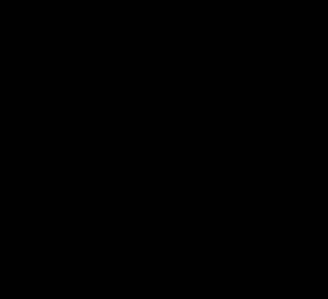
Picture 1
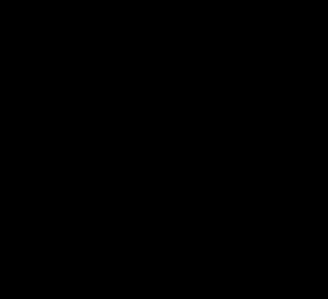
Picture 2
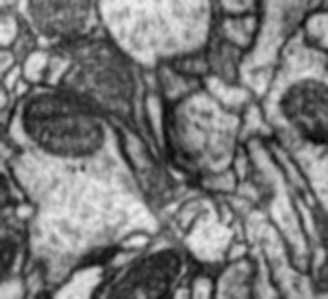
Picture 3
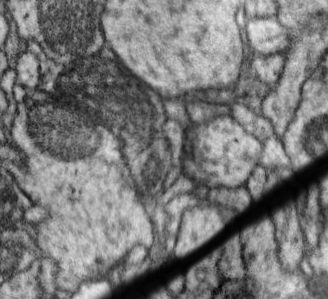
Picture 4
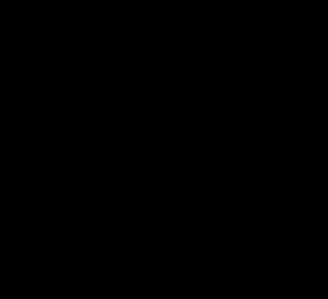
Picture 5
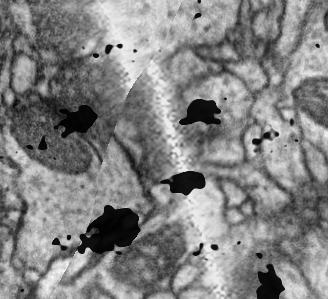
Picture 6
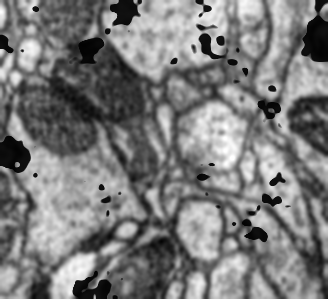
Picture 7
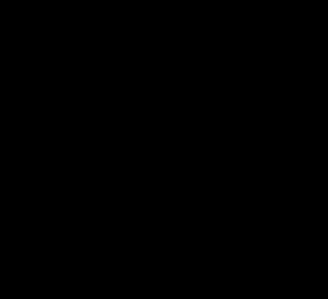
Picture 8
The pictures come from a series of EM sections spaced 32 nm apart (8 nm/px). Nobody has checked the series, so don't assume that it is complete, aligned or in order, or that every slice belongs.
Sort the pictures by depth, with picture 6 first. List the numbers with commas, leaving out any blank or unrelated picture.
6, 7, 3, 4

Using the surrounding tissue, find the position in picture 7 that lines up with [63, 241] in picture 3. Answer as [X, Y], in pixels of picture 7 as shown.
[61, 228]

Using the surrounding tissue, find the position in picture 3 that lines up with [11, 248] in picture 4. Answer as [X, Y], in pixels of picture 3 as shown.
[4, 248]

